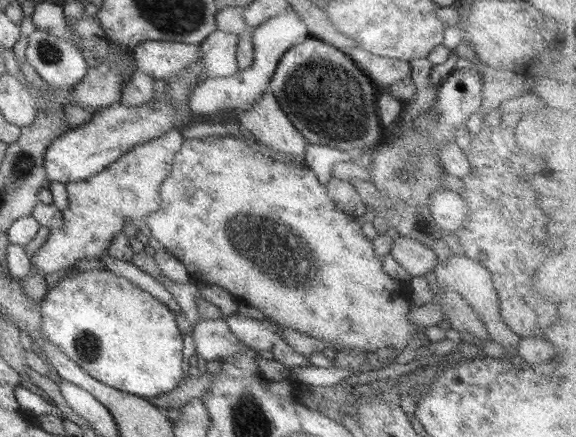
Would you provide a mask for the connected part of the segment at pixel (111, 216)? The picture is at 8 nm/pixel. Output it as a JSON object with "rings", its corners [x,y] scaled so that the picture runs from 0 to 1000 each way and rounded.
{"rings":[[[295,295],[269,314],[264,323],[236,330],[226,346],[212,352],[177,394],[160,400],[148,414],[115,421],[122,474],[108,483],[111,515],[87,529],[83,547],[59,574],[54,606],[61,606],[73,625],[97,625],[118,611],[130,611],[139,595],[172,595],[181,574],[188,574],[203,538],[212,533],[219,510],[245,513],[255,494],[278,478],[278,430],[300,387],[302,357],[316,336],[318,314],[309,295]]]}

